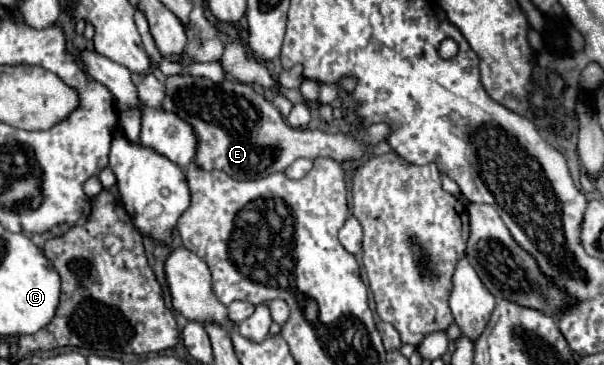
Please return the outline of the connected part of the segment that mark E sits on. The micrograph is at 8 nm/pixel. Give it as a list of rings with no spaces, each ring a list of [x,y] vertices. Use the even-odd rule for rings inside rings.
[[[167,76],[163,86],[165,98],[159,108],[177,114],[193,128],[197,136],[195,164],[201,170],[221,170],[235,180],[257,180],[275,172],[283,172],[297,158],[313,160],[325,156],[337,162],[359,160],[367,156],[367,144],[385,140],[389,132],[385,124],[365,126],[363,130],[351,130],[347,134],[291,128],[283,122],[281,112],[269,100],[265,100],[263,94],[259,94],[249,84],[241,84],[229,78],[213,86],[213,80],[203,76]]]

